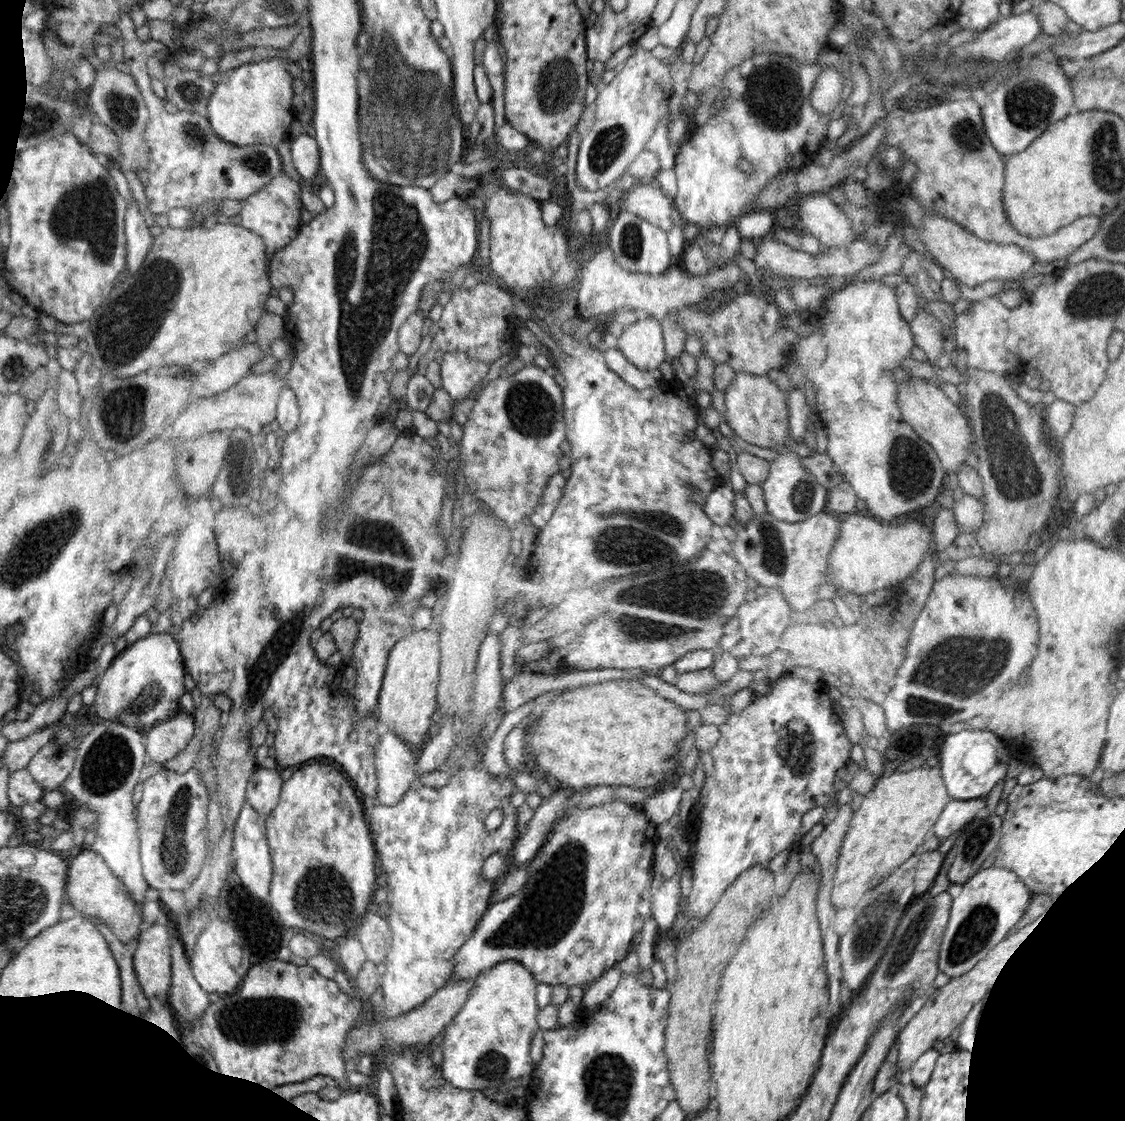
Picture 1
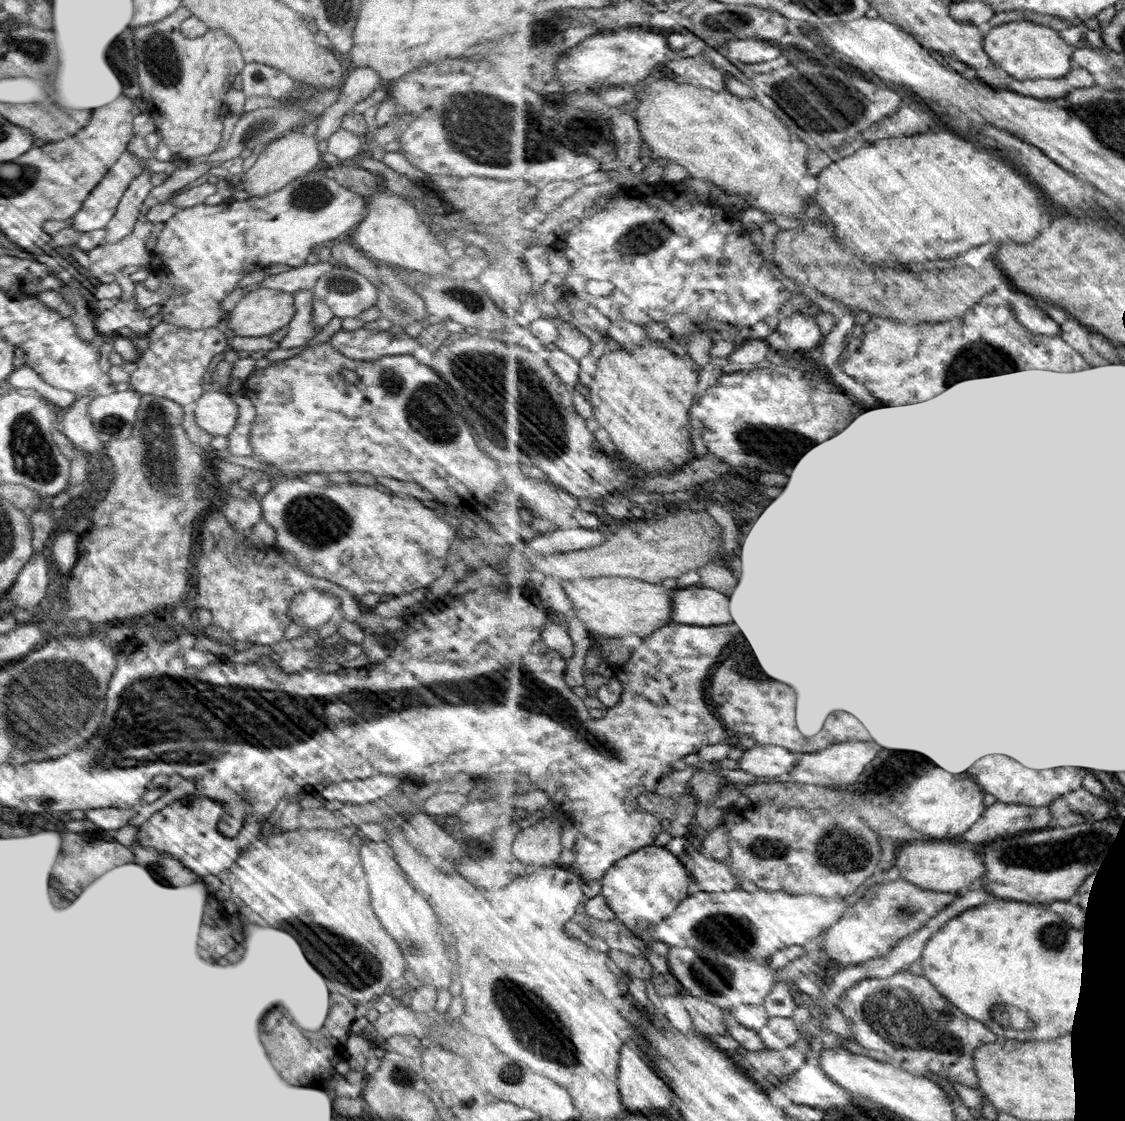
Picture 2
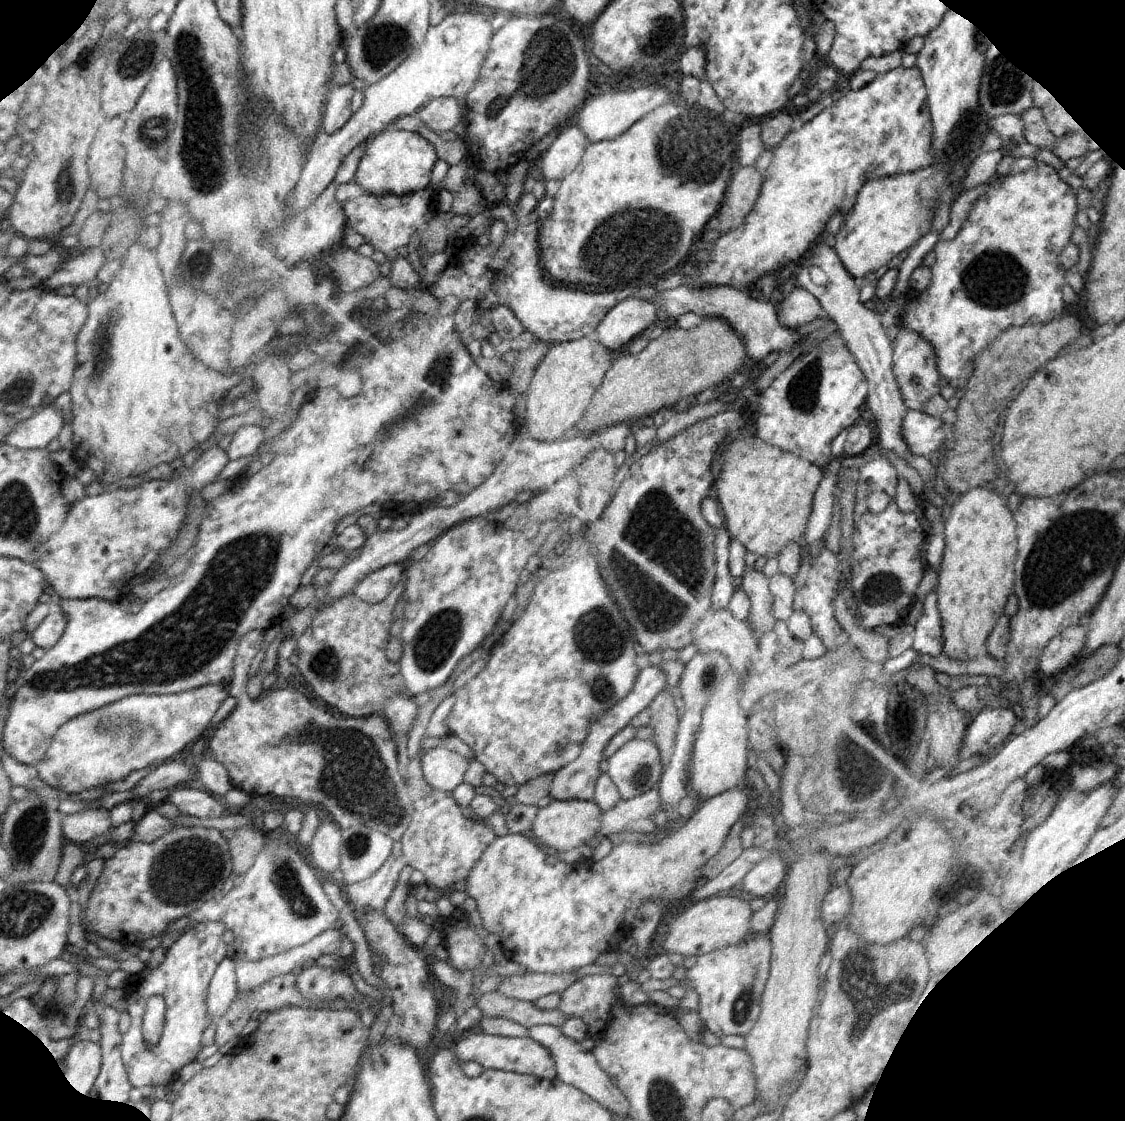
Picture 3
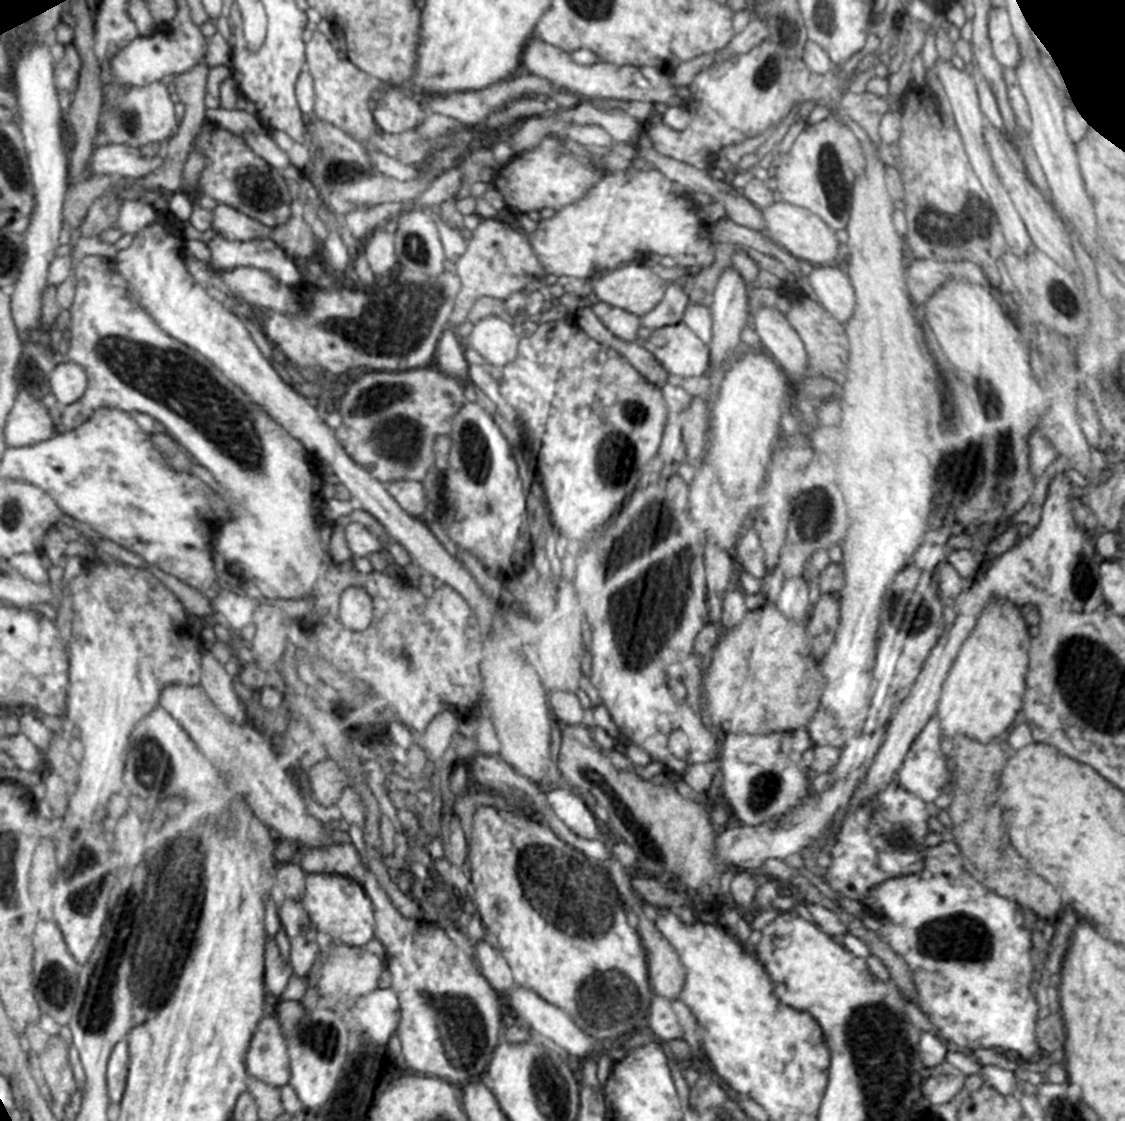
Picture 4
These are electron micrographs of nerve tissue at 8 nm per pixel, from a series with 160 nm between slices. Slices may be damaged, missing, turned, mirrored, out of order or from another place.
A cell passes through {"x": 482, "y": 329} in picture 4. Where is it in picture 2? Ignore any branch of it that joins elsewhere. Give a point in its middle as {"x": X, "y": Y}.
{"x": 214, "y": 412}

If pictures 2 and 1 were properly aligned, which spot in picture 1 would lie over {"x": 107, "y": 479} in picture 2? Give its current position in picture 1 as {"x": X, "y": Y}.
{"x": 585, "y": 227}

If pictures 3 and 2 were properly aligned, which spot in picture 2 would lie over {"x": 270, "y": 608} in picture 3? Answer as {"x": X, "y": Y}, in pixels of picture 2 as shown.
{"x": 238, "y": 668}

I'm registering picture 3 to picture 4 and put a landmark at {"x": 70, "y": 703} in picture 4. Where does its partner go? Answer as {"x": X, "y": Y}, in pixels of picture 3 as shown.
{"x": 91, "y": 318}

